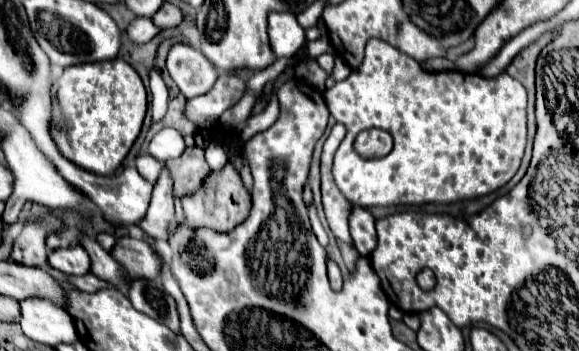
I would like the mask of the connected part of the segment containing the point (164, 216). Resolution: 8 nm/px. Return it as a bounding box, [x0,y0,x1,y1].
[140,164,174,240]

